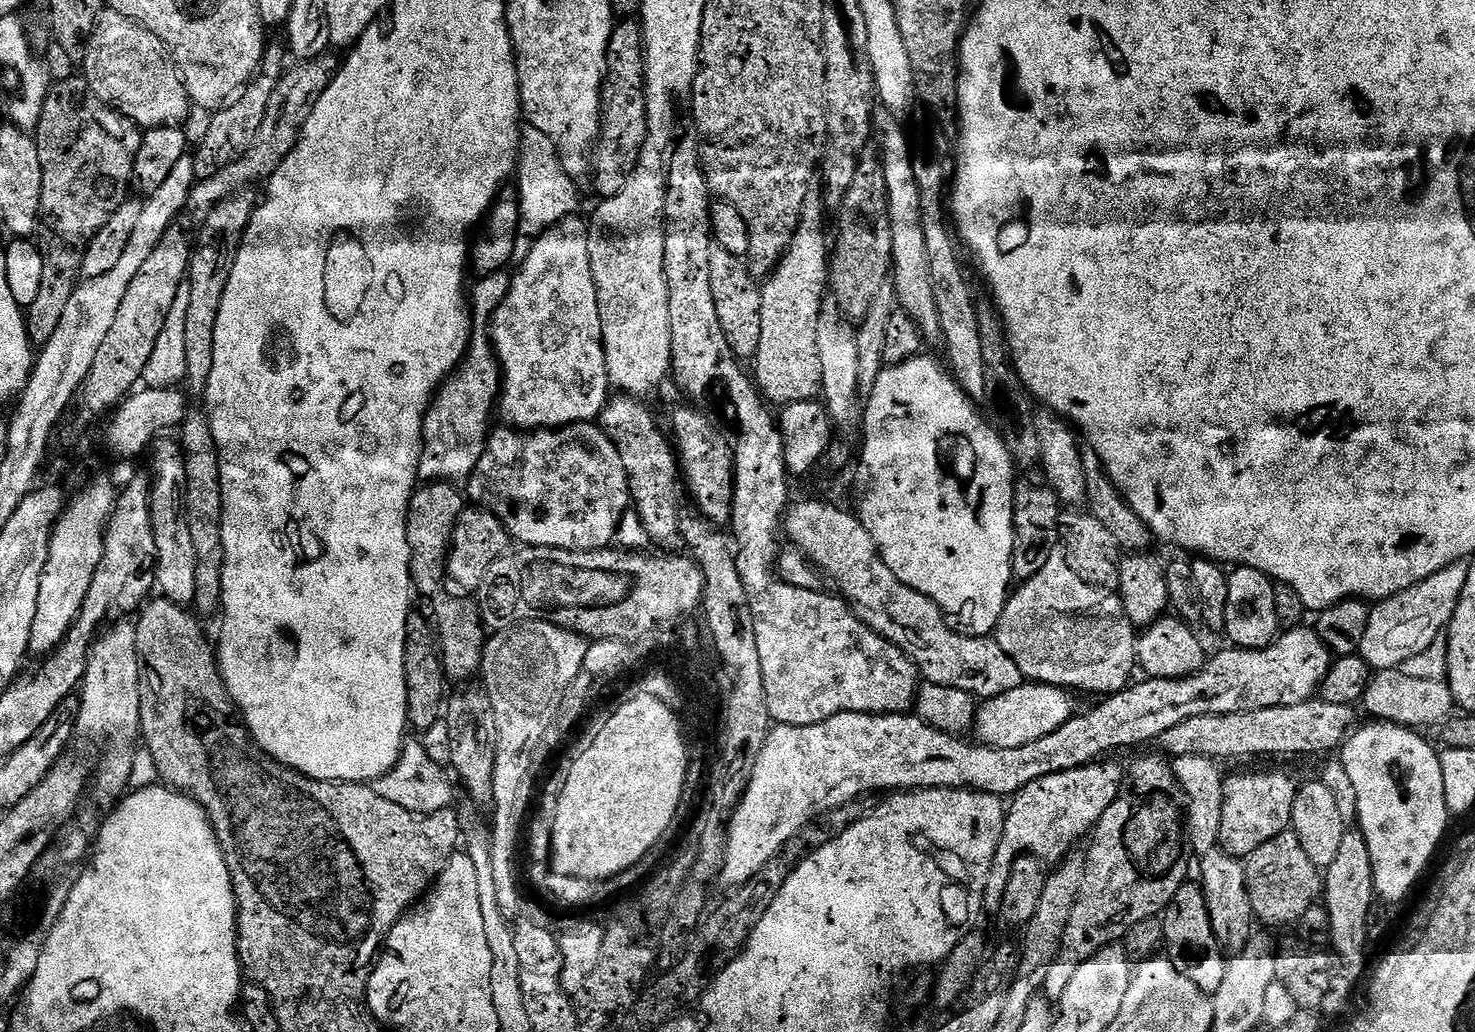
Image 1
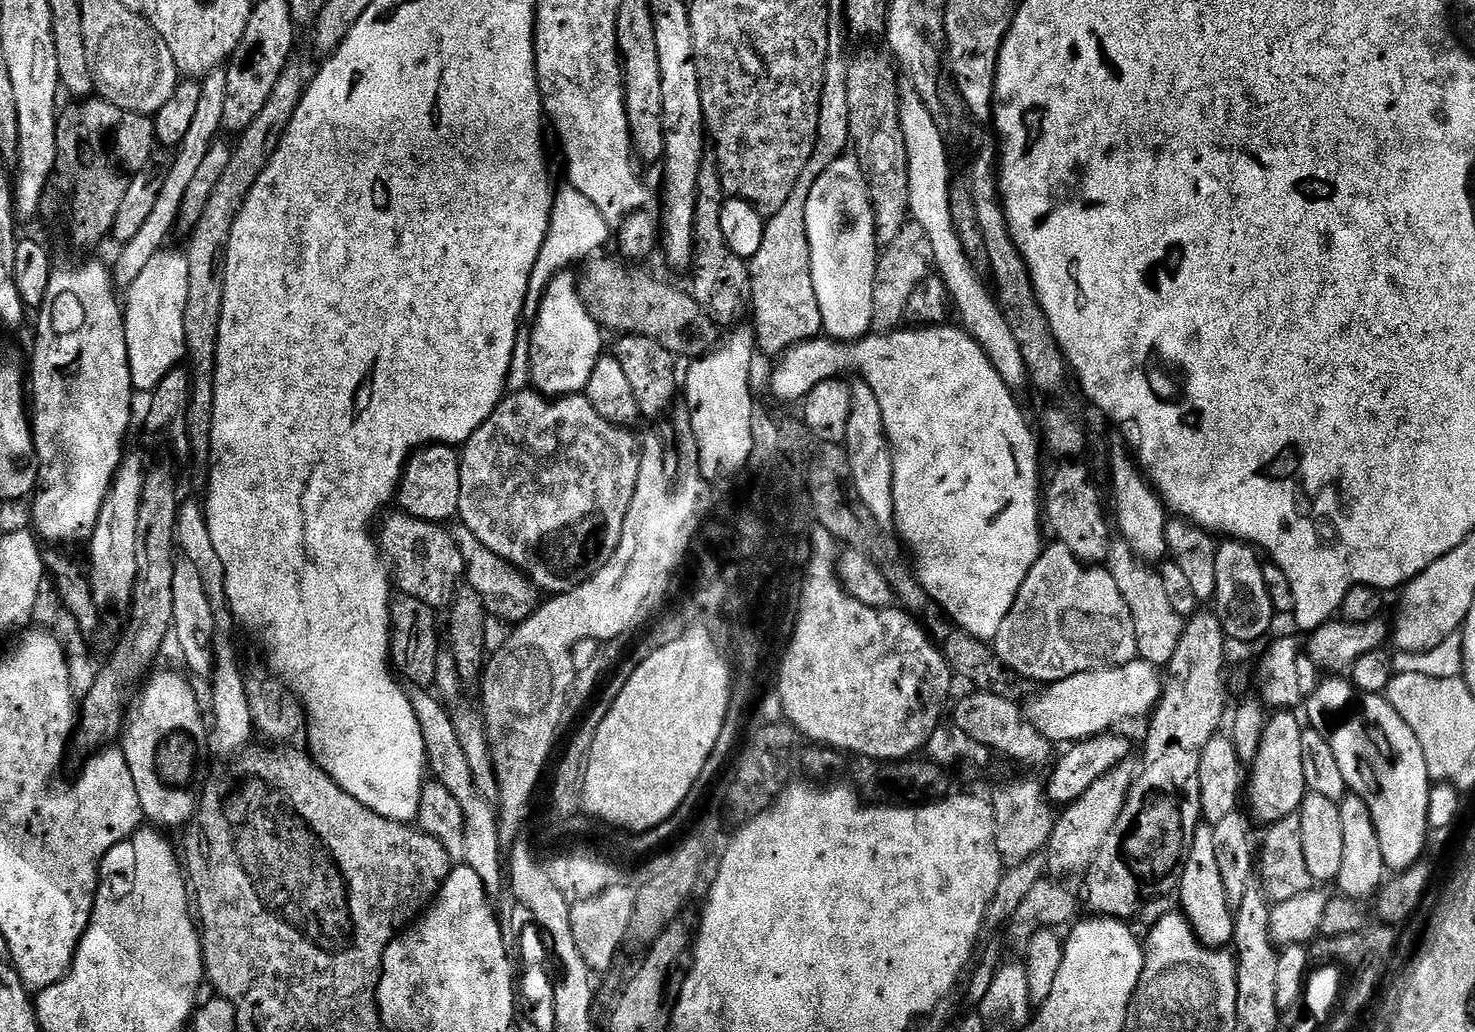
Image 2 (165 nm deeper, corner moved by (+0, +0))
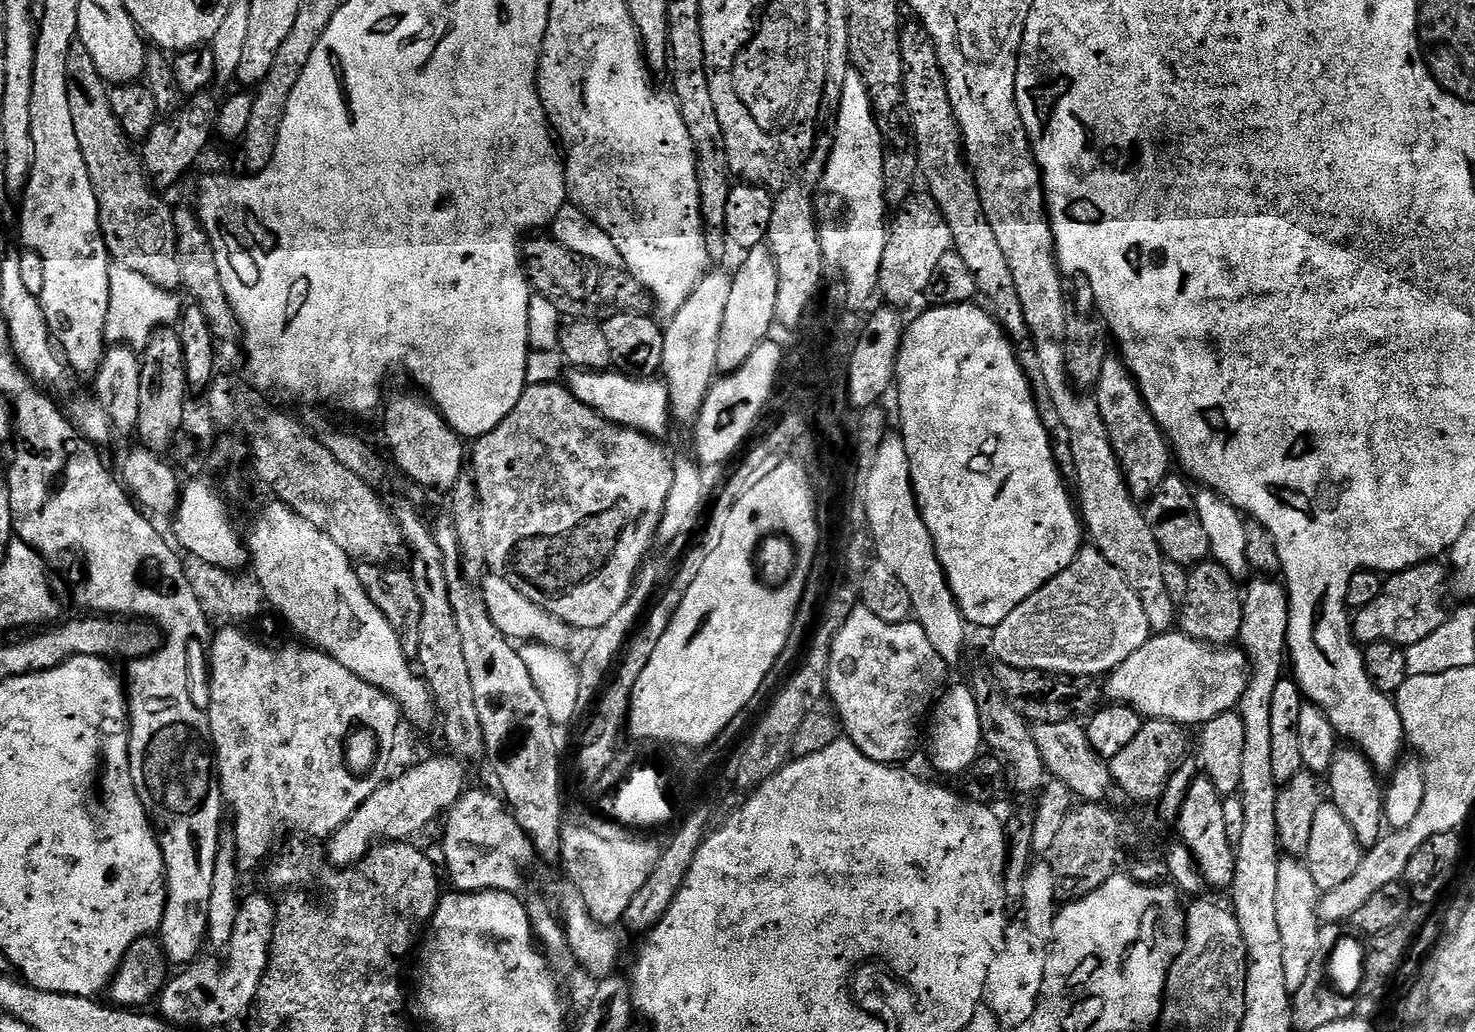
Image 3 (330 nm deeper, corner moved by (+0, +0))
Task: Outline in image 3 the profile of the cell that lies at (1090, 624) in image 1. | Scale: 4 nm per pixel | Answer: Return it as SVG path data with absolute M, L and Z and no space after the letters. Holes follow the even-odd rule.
M1081 547L1076 560L1062 570L1046 586L1042 586L1022 606L1014 606L1014 610L991 633L992 648L996 651L1000 664L1009 664L1012 668L1029 668L1039 672L1060 672L1063 676L1094 676L1105 674L1126 662L1132 649L1148 641L1153 635L1150 622L1146 622L1146 610L1142 610L1142 602L1138 602L1138 594L1130 590L1122 573L1102 566L1102 557L1097 548Z

